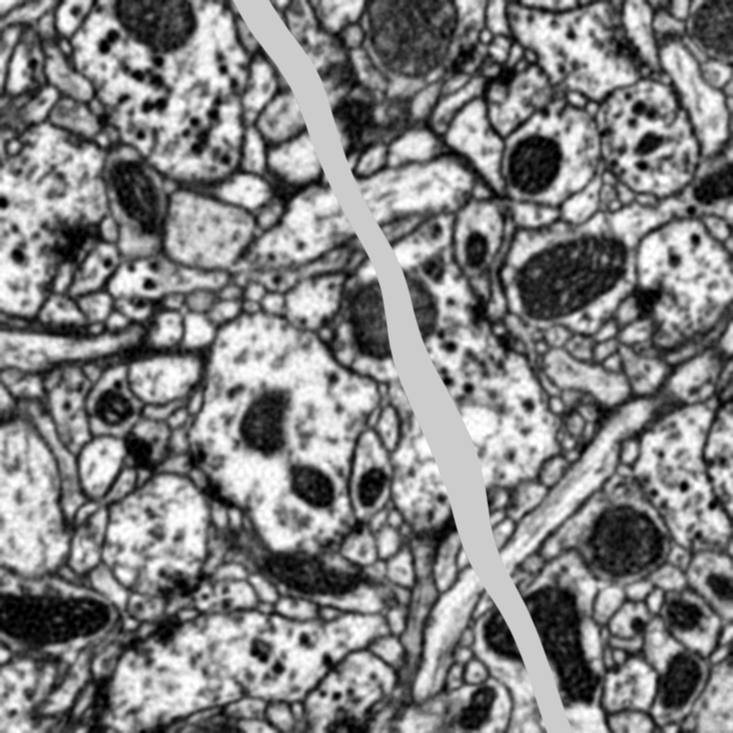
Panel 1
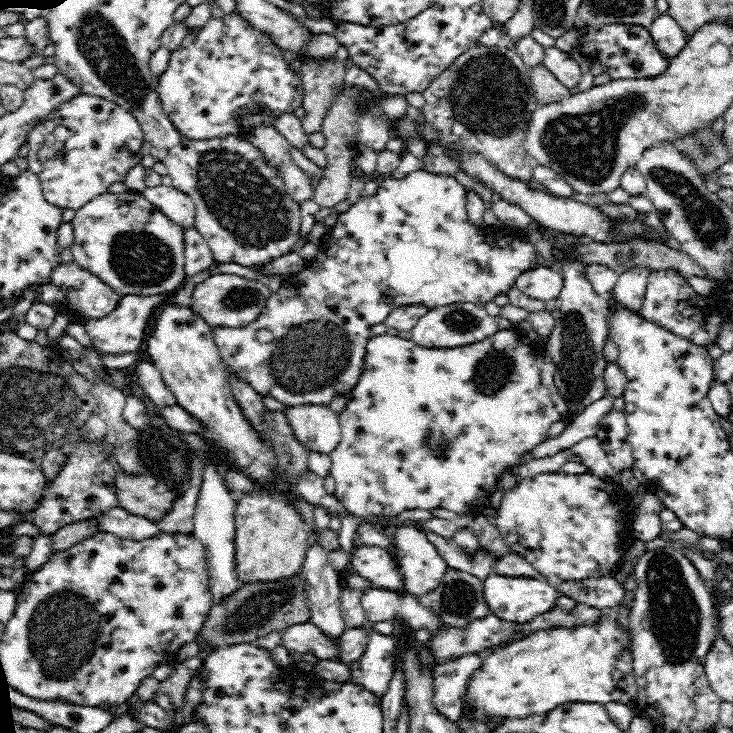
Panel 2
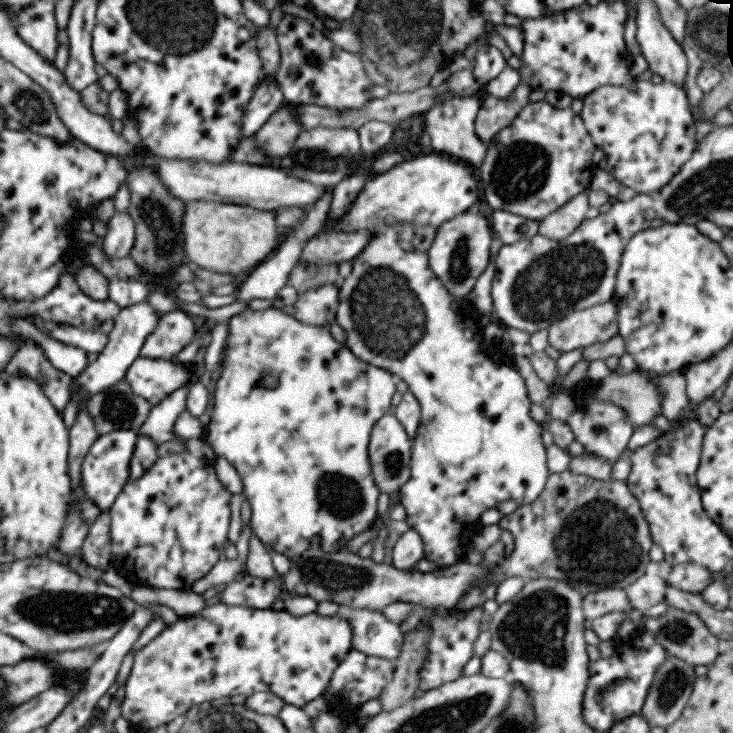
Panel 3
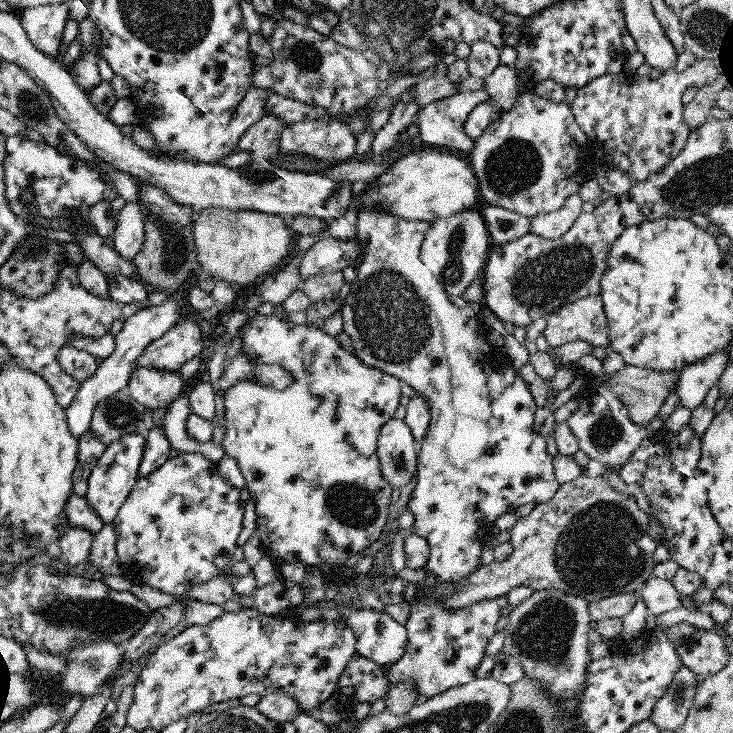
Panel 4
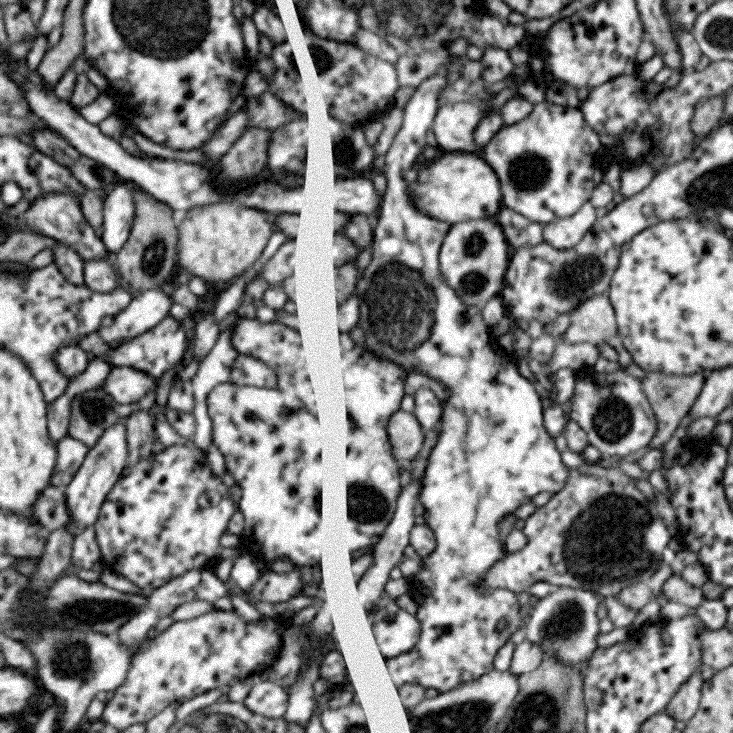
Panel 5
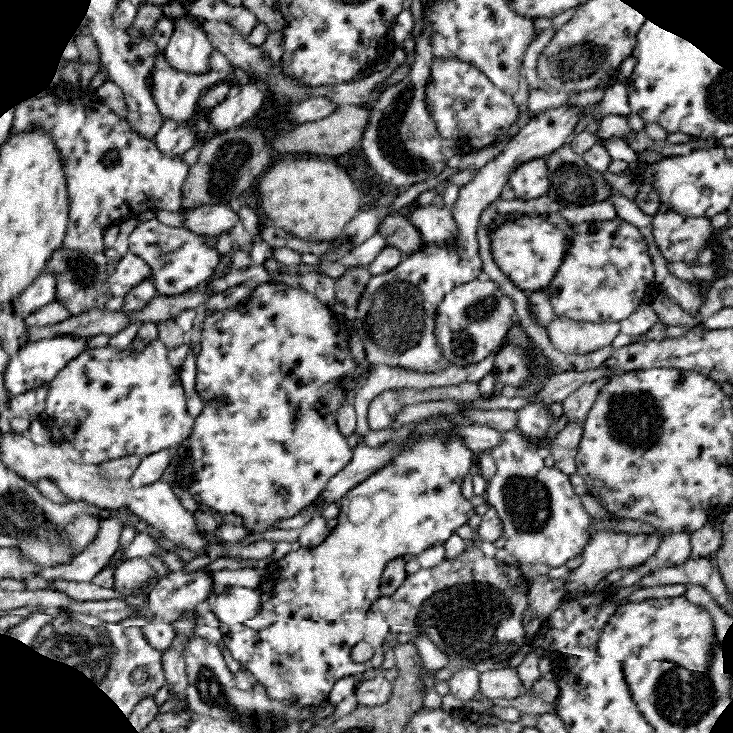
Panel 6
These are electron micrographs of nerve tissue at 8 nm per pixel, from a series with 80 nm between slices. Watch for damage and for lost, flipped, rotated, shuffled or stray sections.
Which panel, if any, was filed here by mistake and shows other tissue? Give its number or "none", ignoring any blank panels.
none

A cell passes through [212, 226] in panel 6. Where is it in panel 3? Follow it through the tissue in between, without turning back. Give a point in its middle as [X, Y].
[132, 328]

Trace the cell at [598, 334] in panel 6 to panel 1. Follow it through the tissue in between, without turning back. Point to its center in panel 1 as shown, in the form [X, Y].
[575, 210]

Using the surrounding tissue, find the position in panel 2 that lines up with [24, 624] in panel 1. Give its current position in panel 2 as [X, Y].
[684, 633]

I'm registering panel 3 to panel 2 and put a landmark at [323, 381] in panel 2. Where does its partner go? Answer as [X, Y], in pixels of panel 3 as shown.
[362, 321]

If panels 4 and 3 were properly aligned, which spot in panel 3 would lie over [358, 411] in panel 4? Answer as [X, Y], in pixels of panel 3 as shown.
[351, 406]

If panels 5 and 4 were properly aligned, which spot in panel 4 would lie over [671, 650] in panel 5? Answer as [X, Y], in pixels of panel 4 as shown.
[660, 657]

